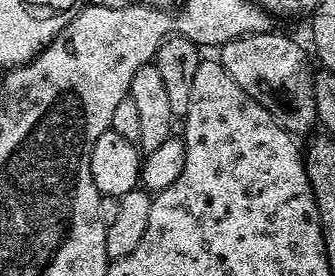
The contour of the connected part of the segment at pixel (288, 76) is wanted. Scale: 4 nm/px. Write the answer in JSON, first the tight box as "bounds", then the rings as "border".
{"bounds":[218,31,317,138],"border":[[[276,31],[252,32],[249,36],[239,36],[219,45],[218,59],[220,65],[226,70],[226,74],[230,74],[230,78],[234,78],[234,82],[238,82],[238,86],[242,86],[242,90],[246,90],[250,98],[254,98],[254,102],[262,105],[285,130],[292,133],[293,137],[301,138],[300,136],[306,135],[311,128],[317,127],[314,86],[312,85],[314,72],[313,69],[308,69],[308,60],[304,57],[299,42]]]}

